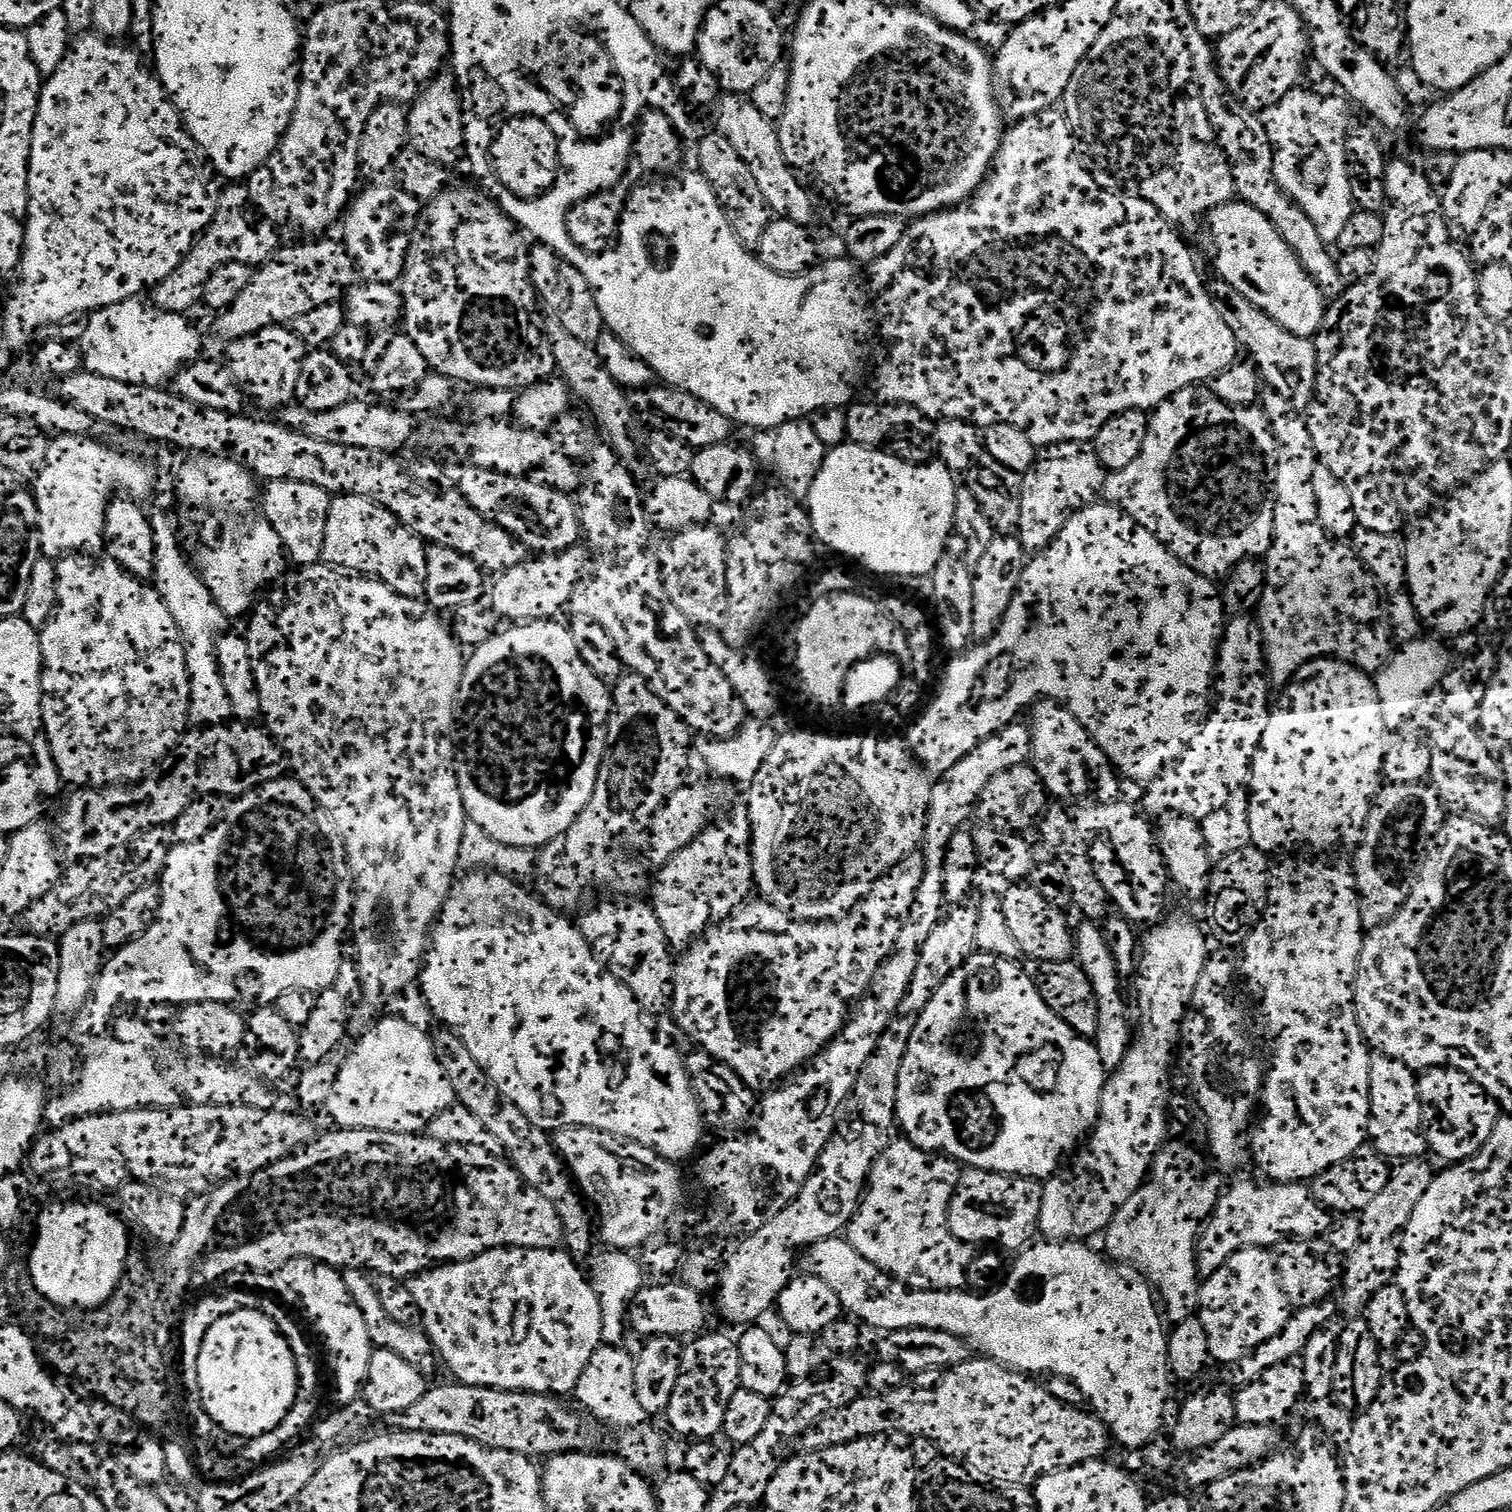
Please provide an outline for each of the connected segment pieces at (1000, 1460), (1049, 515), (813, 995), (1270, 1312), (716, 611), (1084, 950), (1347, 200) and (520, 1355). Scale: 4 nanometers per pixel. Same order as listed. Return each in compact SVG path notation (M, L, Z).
M970 1358L947 1369L938 1386L930 1390L905 1386L890 1394L859 1396L850 1406L818 1418L818 1422L800 1436L798 1448L800 1452L821 1452L830 1450L830 1446L846 1446L846 1442L895 1432L909 1438L921 1436L930 1438L930 1442L938 1446L941 1457L964 1465L981 1481L996 1486L1032 1486L1049 1472L1101 1459L1110 1445L1110 1433L1103 1420L1083 1407L1064 1405L1047 1393L1043 1383L1035 1384L1032 1380L1035 1379L1031 1375L1003 1368L996 1360Z
M1088 442L1051 444L1039 453L1036 465L1023 473L1022 514L1018 518L1015 535L1020 537L1024 551L1029 554L1047 548L1066 526L1068 519L1081 508L1088 508L1101 499L1106 473L1098 454Z
M920 851L911 852L898 866L894 866L878 882L872 884L870 894L854 906L854 910L847 912L837 920L795 920L790 914L775 908L763 898L749 899L738 911L719 921L715 926L708 929L700 939L688 945L684 956L675 961L676 973L674 974L674 994L672 995L672 1006L670 1016L676 1019L676 1024L693 1040L699 1051L713 1056L718 1062L730 1066L742 1082L753 1090L768 1090L779 1085L781 1081L792 1075L793 1072L804 1067L812 1061L824 1047L837 1036L844 1028L845 1022L850 1015L850 1009L864 996L864 991L874 982L874 974L878 974L878 966L890 958L894 950L894 942L898 942L898 933L902 931L902 922L906 922L906 914L910 914L910 906L914 906L914 894L918 894L918 885L922 882L922 854Z
M1247 1248L1234 1254L1215 1274L1200 1285L1198 1319L1206 1330L1208 1354L1217 1365L1235 1362L1274 1338L1288 1322L1286 1294L1278 1286L1274 1255L1267 1248Z
M696 524L693 528L684 528L681 532L671 533L668 540L658 550L660 568L658 574L670 594L670 602L686 614L686 618L697 629L723 629L728 609L728 591L726 590L726 554L728 540L719 528L707 524Z
M1085 921L1074 932L1074 959L1083 970L1094 992L1098 1021L1092 1041L1105 1073L1111 1074L1121 1065L1122 1058L1125 1057L1127 1047L1131 1043L1132 1030L1130 1024L1128 1028L1126 1006L1120 990L1119 965L1113 957L1112 947L1105 931L1097 923Z
M1297 86L1282 102L1265 108L1262 113L1274 150L1274 178L1278 186L1306 210L1322 242L1329 246L1336 245L1354 211L1350 182L1346 178L1346 138L1354 123L1353 109L1343 95L1335 95L1319 96Z
M492 1248L469 1260L435 1265L411 1277L407 1283L410 1286L410 1295L414 1297L420 1311L419 1323L422 1325L422 1331L430 1338L439 1363L441 1360L456 1375L453 1377L459 1383L564 1398L567 1397L567 1392L568 1395L575 1393L578 1378L582 1378L582 1370L586 1370L590 1358L594 1358L594 1354L602 1346L602 1306L598 1306L598 1298L585 1269L583 1272L575 1263L579 1264L567 1251L554 1248Z

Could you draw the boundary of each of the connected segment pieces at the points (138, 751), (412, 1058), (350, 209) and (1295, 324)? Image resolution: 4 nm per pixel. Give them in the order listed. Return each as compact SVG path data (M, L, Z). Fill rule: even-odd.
M73 554L73 555L71 555L71 556L66 556L66 557L63 557L63 558L61 558L61 559L59 559L59 560L57 560L57 561L56 561L56 569L57 569L57 570L58 570L58 606L57 606L57 607L56 607L56 609L55 609L55 610L54 610L54 614L53 614L53 615L52 615L52 617L51 617L51 618L50 618L50 622L46 622L46 626L45 626L45 627L44 627L44 628L42 628L42 629L39 629L39 633L40 633L40 659L41 659L41 661L42 661L42 667L41 667L41 669L40 669L40 688L41 688L41 689L42 689L42 691L44 691L44 693L43 693L43 694L42 694L42 718L43 718L43 719L44 719L44 732L45 732L45 734L47 734L47 736L48 736L48 745L49 745L49 746L50 746L50 750L51 750L51 751L52 751L52 757L53 757L53 758L54 758L54 762L55 762L55 763L56 763L56 769L57 769L57 770L58 770L58 774L59 774L59 775L60 775L60 778L61 778L61 781L63 781L63 783L64 783L64 784L65 784L65 785L68 785L68 784L73 784L73 785L72 785L72 786L71 786L71 787L72 787L72 788L73 788L73 789L76 789L76 790L79 790L79 789L82 789L82 788L106 788L106 787L109 787L109 786L131 786L131 785L133 785L133 784L135 784L135 783L136 783L136 781L138 781L138 780L142 780L142 779L144 779L144 777L145 777L145 776L147 776L147 775L148 775L148 773L149 773L149 772L151 772L151 771L152 771L152 769L153 769L153 768L155 768L155 767L156 767L156 765L157 765L157 764L159 764L159 763L160 763L160 761L161 761L161 760L164 760L164 759L165 759L165 758L166 758L166 757L168 757L168 756L169 756L169 755L170 755L170 753L171 753L171 752L172 752L172 751L174 751L174 749L175 749L175 748L176 748L176 745L177 745L177 744L179 744L179 742L180 742L180 740L181 740L181 738L182 738L182 737L184 737L184 734L185 734L185 732L187 732L187 731L189 731L189 728L190 728L190 721L189 721L189 719L188 719L188 711L189 711L189 710L190 710L190 674L189 674L189 673L188 673L188 671L187 671L187 670L186 670L186 650L185 650L185 649L184 649L184 643L183 643L183 642L182 642L182 634L181 634L181 633L180 633L180 631L179 631L179 630L178 630L178 622L174 622L174 617L173 617L173 616L171 616L171 614L170 614L170 610L169 610L169 609L168 609L168 607L167 607L167 606L166 606L166 602L162 602L162 598L161 598L161 597L160 597L160 595L158 595L158 593L156 593L156 590L155 590L155 587L153 587L153 585L152 585L152 584L151 584L151 583L148 583L148 582L145 582L145 581L143 581L143 580L140 580L140 579L139 579L139 578L137 578L137 577L136 577L136 576L131 576L131 575L130 575L130 573L129 573L129 572L127 572L127 571L126 571L126 569L124 569L124 567L122 567L122 565L120 565L120 564L119 564L119 562L118 562L118 561L117 561L117 560L110 560L110 559L107 559L107 558L101 558L101 560L96 560L96 559L100 559L100 558L97 558L97 557L96 557L96 556L95 556L95 555L92 555L92 554Z
M389 1017L368 1029L341 1061L338 1078L324 1107L325 1113L328 1112L341 1129L376 1129L415 1135L425 1131L434 1117L455 1104L456 1095L434 1055L429 1033L411 1026L402 1018Z
M384 182L373 183L376 184L373 188L366 189L364 193L361 191L349 203L342 217L342 243L356 264L357 273L367 283L395 285L408 267L414 237L422 220L422 204L395 183L380 183Z
M1233 202L1218 206L1208 213L1208 236L1212 239L1212 260L1216 263L1215 275L1224 280L1242 298L1250 298L1258 310L1270 314L1278 326L1290 334L1315 337L1326 311L1326 297L1306 274L1294 250L1282 242L1282 234L1270 226L1266 214L1258 214L1254 206Z

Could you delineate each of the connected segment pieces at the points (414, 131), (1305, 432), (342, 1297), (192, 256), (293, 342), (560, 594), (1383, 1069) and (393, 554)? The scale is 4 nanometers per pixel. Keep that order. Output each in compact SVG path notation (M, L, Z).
M441 71L408 108L408 143L411 151L445 166L453 166L466 156L464 146L464 111L460 89L451 71Z
M1271 390L1263 393L1262 407L1276 439L1276 473L1272 483L1272 495L1276 497L1276 505L1274 506L1272 545L1268 555L1263 557L1264 569L1266 570L1266 586L1262 590L1262 602L1254 613L1254 619L1260 626L1262 642L1264 643L1264 657L1268 663L1268 678L1271 687L1276 690L1287 688L1292 680L1292 675L1299 668L1306 666L1311 660L1323 660L1325 658L1340 660L1344 664L1353 664L1355 668L1360 668L1363 672L1369 674L1380 672L1388 665L1388 659L1392 657L1394 651L1394 636L1390 631L1390 624L1386 619L1385 609L1384 612L1380 609L1380 596L1382 597L1382 592L1376 583L1376 579L1368 573L1368 567L1358 558L1358 554L1351 543L1337 540L1336 537L1328 535L1328 531L1316 520L1318 518L1318 506L1314 502L1314 466L1318 461L1316 451L1314 450L1314 442L1310 442L1310 430L1308 429L1307 419L1297 412L1294 406L1290 406L1290 402L1286 402L1286 398L1278 398L1278 394Z
M298 1258L286 1262L286 1266L275 1273L274 1280L280 1283L282 1291L289 1292L296 1299L297 1306L308 1315L309 1322L324 1339L324 1348L332 1363L332 1376L336 1379L336 1404L351 1404L361 1395L374 1349L366 1322L346 1290L343 1275L329 1264Z
M228 186L221 191L216 205L216 216L204 231L196 244L186 254L186 258L162 282L151 289L150 300L164 312L191 313L191 308L200 308L206 281L210 274L218 270L218 266L226 266L230 262L238 262L249 266L259 266L272 257L282 246L281 233L252 205L248 189L244 186Z
M277 326L263 328L258 334L250 334L241 340L231 341L227 345L228 369L234 374L245 397L260 408L283 410L296 399L298 374L302 374L302 362L306 347L292 332L291 327Z
M584 546L524 560L514 566L514 570L506 570L495 577L496 585L490 588L490 607L501 621L508 620L504 622L531 622L559 617L559 612L571 605L576 585L585 579L589 564L590 552Z
M1376 1054L1370 1062L1370 1110L1366 1136L1370 1144L1376 1147L1373 1148L1375 1155L1389 1162L1418 1160L1429 1151L1418 1098L1417 1073L1389 1056Z
M337 496L326 518L326 542L323 563L348 574L381 580L406 598L421 599L426 590L425 541L406 530L394 514L382 506L357 496Z

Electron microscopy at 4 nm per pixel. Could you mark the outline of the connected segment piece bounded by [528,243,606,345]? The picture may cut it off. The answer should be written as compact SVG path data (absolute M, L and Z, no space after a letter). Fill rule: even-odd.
M537 243L528 253L532 285L547 315L558 318L562 326L571 335L577 336L581 342L595 345L597 338L605 332L604 319L598 310L598 302L592 293L590 282L582 278L582 274L566 258L558 255L550 246Z

